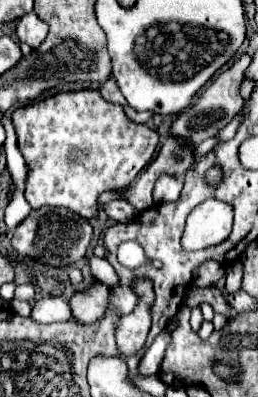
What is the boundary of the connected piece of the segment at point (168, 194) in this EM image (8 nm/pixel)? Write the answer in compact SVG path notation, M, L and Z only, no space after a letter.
M160 177L154 189L154 205L162 205L162 203L174 203L180 199L180 191L182 191L182 183L170 177Z

